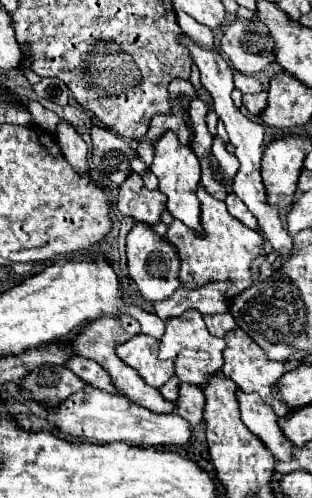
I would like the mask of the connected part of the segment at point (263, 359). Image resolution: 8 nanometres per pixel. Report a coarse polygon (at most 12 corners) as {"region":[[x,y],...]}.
{"region":[[241,328],[227,332],[221,372],[259,394],[277,416],[291,408],[275,384],[285,366],[269,360]]}

